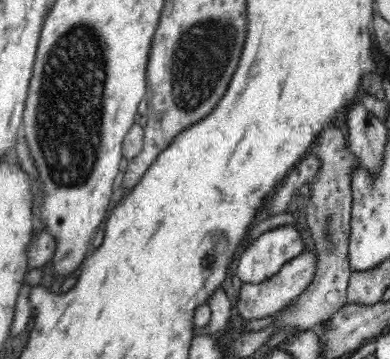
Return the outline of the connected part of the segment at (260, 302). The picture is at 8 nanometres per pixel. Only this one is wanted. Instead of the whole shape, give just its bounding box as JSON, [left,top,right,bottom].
[233,250,315,323]

